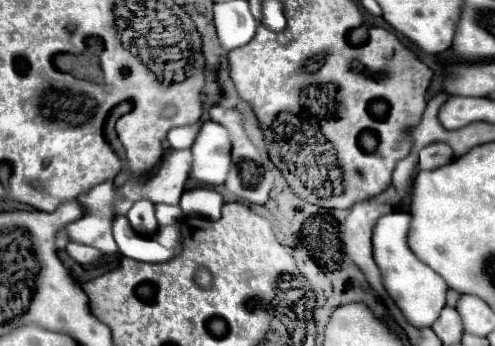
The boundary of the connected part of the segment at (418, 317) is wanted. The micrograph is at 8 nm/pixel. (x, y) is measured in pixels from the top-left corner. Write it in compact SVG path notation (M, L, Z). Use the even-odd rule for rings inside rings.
M394 211L388 215L382 215L374 229L372 229L372 249L374 249L374 261L382 273L382 283L388 295L394 299L406 321L416 327L432 327L432 323L440 317L442 307L446 305L446 291L448 285L434 273L428 265L418 261L410 247L406 245L406 233L410 225L410 213L404 211Z

